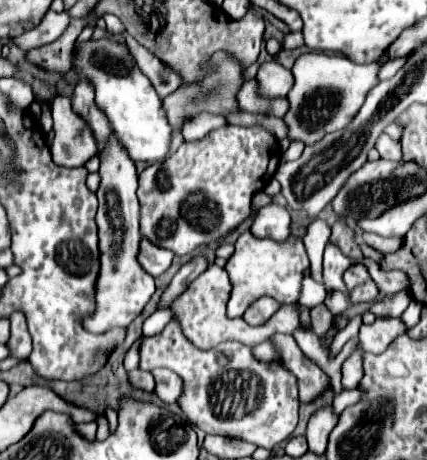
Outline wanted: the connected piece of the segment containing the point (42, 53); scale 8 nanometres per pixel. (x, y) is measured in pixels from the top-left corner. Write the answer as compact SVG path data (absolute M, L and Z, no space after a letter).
M87 18L71 20L67 32L63 36L59 36L59 40L31 50L29 52L29 60L35 62L35 64L41 64L47 70L59 70L59 72L65 74L71 68L73 46L75 46L75 40L81 34L85 22L87 22Z

